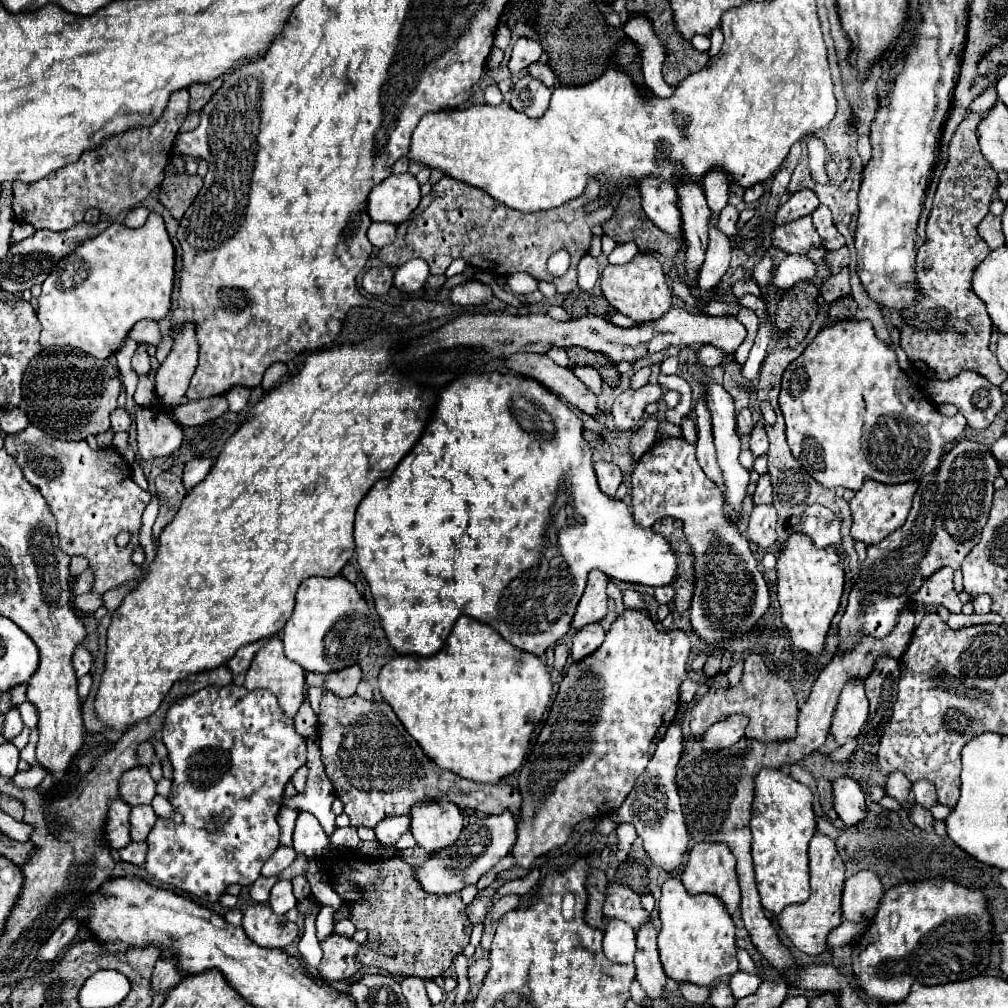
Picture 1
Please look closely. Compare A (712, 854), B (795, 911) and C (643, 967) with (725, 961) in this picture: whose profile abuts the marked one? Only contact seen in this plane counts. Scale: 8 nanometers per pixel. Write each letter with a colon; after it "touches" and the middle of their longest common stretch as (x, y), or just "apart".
A: touches (705, 893)
B: apart
C: touches (659, 955)

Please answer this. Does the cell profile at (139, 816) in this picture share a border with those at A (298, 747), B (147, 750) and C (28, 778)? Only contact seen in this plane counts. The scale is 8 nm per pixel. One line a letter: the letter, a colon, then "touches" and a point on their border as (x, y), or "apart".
A: touches (151, 829)
B: apart
C: apart

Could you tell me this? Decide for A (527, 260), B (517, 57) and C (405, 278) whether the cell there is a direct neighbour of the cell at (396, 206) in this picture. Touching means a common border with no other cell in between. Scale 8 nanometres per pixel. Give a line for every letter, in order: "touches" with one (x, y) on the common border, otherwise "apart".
A: touches (411, 213)
B: apart
C: apart

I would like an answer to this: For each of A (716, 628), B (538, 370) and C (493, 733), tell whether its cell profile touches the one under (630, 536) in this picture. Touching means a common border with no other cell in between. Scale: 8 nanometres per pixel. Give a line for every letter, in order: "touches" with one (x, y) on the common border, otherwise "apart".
A: touches (636, 520)
B: touches (539, 382)
C: touches (479, 622)

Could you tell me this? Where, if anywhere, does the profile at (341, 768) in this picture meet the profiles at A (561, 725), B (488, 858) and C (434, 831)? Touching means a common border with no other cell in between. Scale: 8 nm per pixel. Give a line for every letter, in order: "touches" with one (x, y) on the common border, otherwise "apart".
A: touches (521, 803)
B: touches (503, 812)
C: touches (437, 800)

